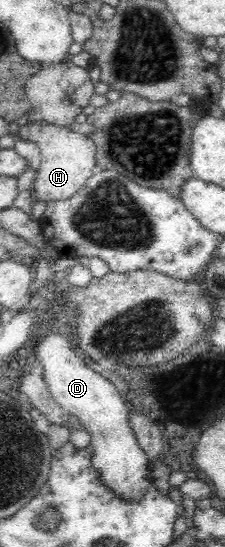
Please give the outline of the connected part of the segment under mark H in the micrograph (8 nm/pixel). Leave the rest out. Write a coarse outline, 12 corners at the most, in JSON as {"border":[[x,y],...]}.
{"border":[[40,120],[16,139],[40,148],[33,202],[69,199],[96,169],[94,142]]}

